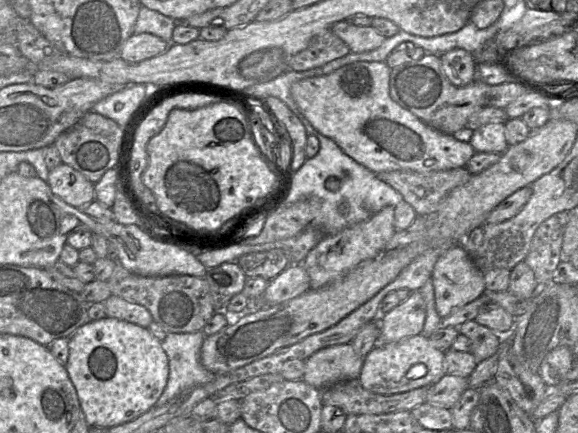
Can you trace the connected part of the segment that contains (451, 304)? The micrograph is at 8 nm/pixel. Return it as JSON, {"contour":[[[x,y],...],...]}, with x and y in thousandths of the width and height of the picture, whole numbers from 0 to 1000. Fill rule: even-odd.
{"contour":[[[796,566],[779,570],[758,596],[749,619],[746,647],[751,663],[754,716],[763,734],[825,691],[841,670],[837,630]]]}

